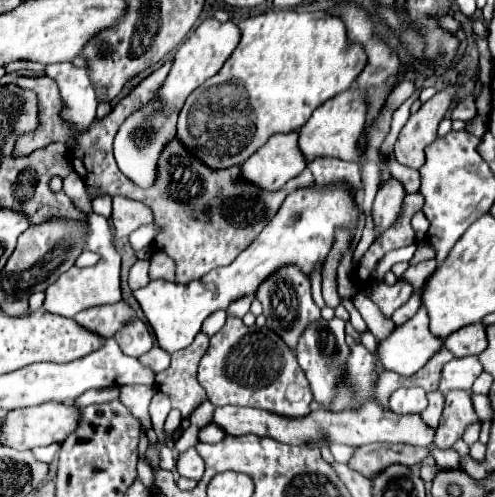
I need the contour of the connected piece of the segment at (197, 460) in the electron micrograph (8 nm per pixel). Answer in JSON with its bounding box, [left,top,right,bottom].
[176,447,205,481]

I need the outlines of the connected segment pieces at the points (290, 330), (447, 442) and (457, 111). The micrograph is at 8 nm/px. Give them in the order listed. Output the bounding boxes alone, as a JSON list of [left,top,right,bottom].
[[257,265,321,351],[435,391,477,449],[451,95,475,119]]

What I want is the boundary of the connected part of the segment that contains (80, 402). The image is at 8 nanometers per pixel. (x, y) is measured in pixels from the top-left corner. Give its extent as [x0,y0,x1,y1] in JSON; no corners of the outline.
[71,389,117,409]

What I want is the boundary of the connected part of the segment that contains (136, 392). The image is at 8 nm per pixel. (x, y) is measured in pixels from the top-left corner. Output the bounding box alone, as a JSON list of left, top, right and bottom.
[119,385,155,431]

